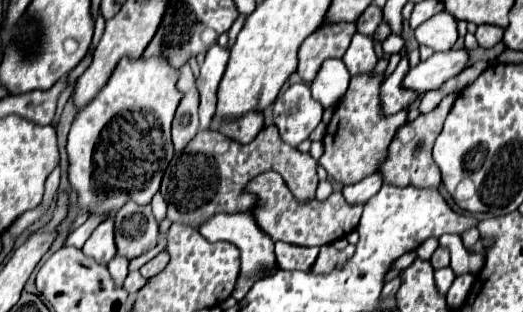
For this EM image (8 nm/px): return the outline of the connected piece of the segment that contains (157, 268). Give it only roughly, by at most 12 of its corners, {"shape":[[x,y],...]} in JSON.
{"shape":[[160,251],[154,259],[140,267],[140,275],[148,279],[168,265],[168,251]]}

